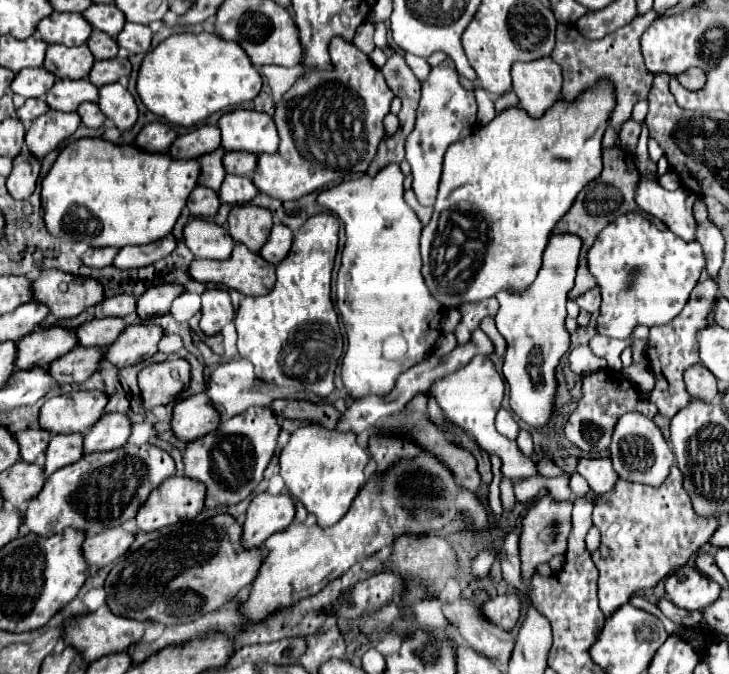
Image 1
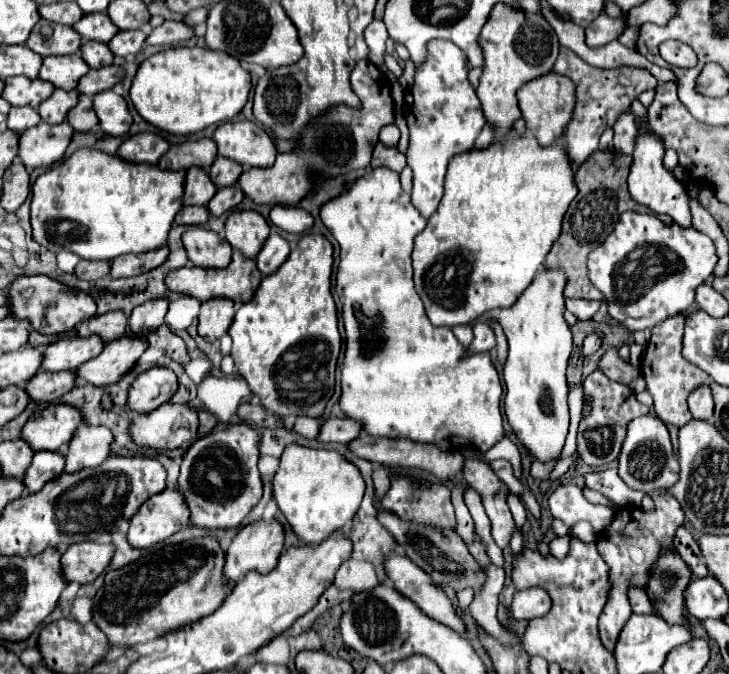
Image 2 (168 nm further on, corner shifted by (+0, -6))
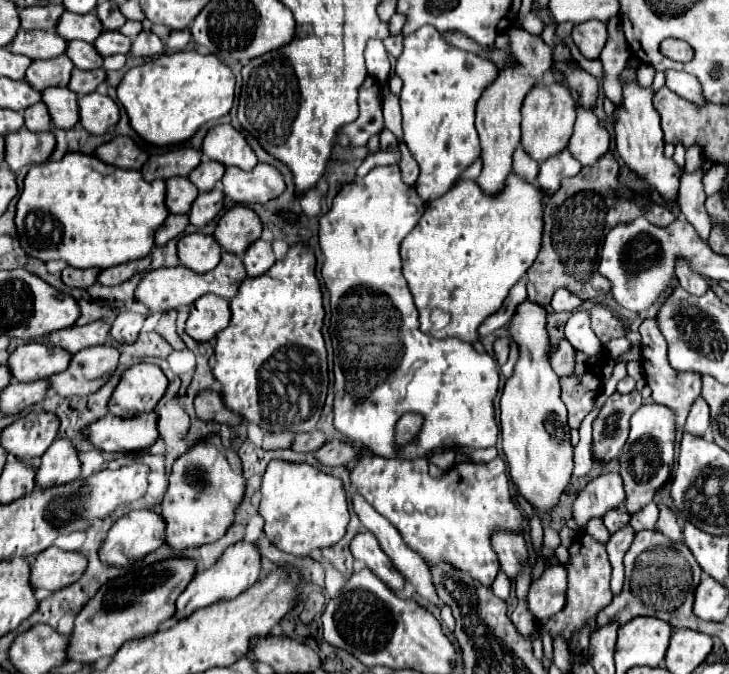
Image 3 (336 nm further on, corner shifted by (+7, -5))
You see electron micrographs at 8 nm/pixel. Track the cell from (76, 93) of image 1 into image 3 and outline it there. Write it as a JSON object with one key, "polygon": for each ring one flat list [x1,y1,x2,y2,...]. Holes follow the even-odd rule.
{"polygon":[[35,103,33,107,27,107,23,117,25,117,25,127,29,131,41,133,41,131,51,129,51,117,49,117,49,111,47,111,47,107,43,103]]}

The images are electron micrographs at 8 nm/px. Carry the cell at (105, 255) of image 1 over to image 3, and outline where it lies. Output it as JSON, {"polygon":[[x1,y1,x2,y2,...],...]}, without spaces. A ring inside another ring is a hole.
{"polygon":[[65,267,63,269,63,283,67,287,77,287,77,289,87,289,97,281,97,273,99,269,73,269,73,267]]}

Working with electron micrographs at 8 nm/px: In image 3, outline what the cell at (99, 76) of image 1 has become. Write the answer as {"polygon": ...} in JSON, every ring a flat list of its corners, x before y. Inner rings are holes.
{"polygon":[[73,69,71,81,69,81,67,87,81,97,81,95,93,93,101,81,105,81,105,71,103,69,93,69,93,71]]}

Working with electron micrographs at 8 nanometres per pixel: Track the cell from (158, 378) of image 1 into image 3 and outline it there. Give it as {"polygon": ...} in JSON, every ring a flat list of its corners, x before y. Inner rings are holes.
{"polygon":[[153,363,129,367,109,399,109,413,129,419,151,413,167,389,167,377]]}

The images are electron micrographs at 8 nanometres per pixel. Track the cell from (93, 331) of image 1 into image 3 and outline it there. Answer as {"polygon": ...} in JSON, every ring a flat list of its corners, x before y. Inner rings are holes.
{"polygon":[[31,341,19,345,7,359,7,367,13,379,29,383,39,379,49,379,55,373,65,371,71,355,61,347,47,347,43,343]]}

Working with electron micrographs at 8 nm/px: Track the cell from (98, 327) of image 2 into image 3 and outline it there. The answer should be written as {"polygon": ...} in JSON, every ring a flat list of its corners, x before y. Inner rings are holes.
{"polygon":[[95,321,83,327,69,327,69,329,61,329,49,335,47,345,51,347,63,347,65,351,69,351,71,355,91,347,91,345,103,345,107,341,109,335,109,325,103,321]]}

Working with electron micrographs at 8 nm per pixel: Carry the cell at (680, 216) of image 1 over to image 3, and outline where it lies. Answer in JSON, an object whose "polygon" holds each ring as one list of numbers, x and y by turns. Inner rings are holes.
{"polygon":[[637,75,627,77,627,83,623,85,623,101,619,107,615,107,613,119,615,119,613,135,615,135,615,143,617,143,617,153,621,155,625,165,633,173,637,173,643,181,647,181,651,189,655,189,659,195,663,195,663,199,673,205,673,215,679,217,675,195,677,195,679,177,681,177,683,169,679,169,679,165,675,165,673,159,667,159,663,155,665,141,663,141,663,131,661,131,661,117,659,117,657,109,653,107,653,89,641,87,637,83]]}

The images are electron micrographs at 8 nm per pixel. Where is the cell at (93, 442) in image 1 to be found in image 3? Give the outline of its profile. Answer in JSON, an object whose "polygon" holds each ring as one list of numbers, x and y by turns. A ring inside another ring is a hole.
{"polygon":[[57,439,41,457,35,473,37,489,49,489,55,485,71,483,79,477,81,463,75,447,67,439]]}

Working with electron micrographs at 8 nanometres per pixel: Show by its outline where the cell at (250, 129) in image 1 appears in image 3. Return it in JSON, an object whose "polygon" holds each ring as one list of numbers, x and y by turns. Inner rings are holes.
{"polygon":[[215,125,207,131,201,149,211,161,223,165,235,165,243,171,251,171,257,165,253,149,247,145,245,137,231,125]]}

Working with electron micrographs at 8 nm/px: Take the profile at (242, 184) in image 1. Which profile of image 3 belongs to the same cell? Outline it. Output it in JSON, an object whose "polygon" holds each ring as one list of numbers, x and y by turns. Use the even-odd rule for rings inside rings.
{"polygon":[[217,189,207,191,207,193,199,193,199,197,193,201,193,207,189,213,189,223,193,223,195,227,207,225,223,209,223,199,225,199,223,193]]}

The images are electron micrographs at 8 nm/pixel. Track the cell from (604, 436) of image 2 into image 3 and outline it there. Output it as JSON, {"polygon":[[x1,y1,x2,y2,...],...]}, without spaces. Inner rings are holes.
{"polygon":[[615,391,605,401,593,421,593,451,599,459,611,461,619,457,629,435,629,419,641,405,643,399,639,391,627,395]]}

